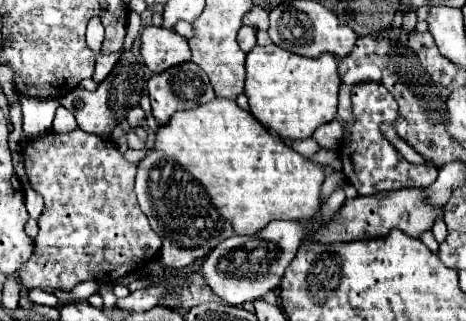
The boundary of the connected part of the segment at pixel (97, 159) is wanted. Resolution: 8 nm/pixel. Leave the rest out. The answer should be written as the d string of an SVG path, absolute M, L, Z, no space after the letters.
M72 130L68 134L50 132L42 138L30 140L24 146L24 166L32 188L44 196L44 212L38 218L40 232L34 240L34 254L20 270L24 288L42 288L46 292L72 290L78 282L118 282L126 274L150 262L160 252L160 236L150 228L148 218L140 210L134 194L136 164L124 160L110 138Z

